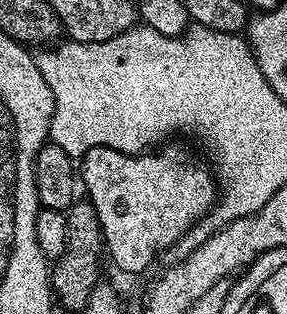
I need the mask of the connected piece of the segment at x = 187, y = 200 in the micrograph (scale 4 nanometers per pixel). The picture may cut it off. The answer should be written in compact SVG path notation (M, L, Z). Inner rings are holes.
M92 145L87 148L86 152L80 158L80 181L86 184L85 196L94 204L96 215L100 219L100 227L102 228L102 244L105 252L110 253L110 261L122 273L142 273L165 249L173 250L181 241L183 235L188 232L193 225L198 224L216 204L216 177L209 168L205 169L196 158L190 153L185 153L182 149L166 149L163 153L154 153L158 151L143 151L133 155L129 153L121 153L115 149L109 149L106 145Z

